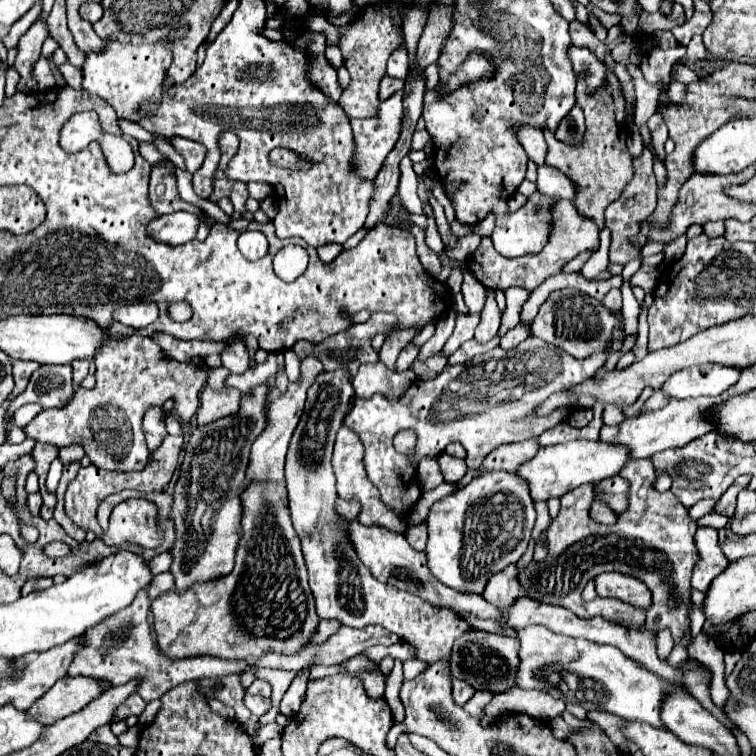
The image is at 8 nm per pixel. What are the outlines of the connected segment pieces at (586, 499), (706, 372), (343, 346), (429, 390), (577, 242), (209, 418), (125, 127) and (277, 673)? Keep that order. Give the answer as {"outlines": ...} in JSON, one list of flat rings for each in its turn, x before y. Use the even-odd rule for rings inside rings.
{"outlines":[[[651,458,631,460,621,470,621,476,629,480,629,508,619,514,615,526,597,524,590,517,589,508,594,500,591,484,583,484,573,492,561,496,559,516,549,528,549,554,541,564,531,562,523,572,519,572,521,588,527,596,559,604,575,612,579,618,605,616,605,620,617,620,617,624,645,624,645,612,633,608,615,598,595,598,591,602,581,600,583,586,601,572,625,572,627,576,637,576,653,594,653,604,647,612,647,624,655,632,667,628,671,630,673,642,679,644,691,626,691,572,697,562,697,548,693,534,697,530,695,520,689,518,687,508,677,500,677,496,667,492,657,492,653,488,655,468]],[[699,364,697,368,685,368,675,372,661,390,671,398,689,396,717,396,731,388,739,380,739,368,727,368,723,364]],[[375,312,367,322,361,322,361,324,353,324,349,330,343,330,343,332,339,332,339,334,333,334,333,336,329,336,325,342,321,342,321,344,309,344,307,340,299,340,291,350,299,356,299,360,305,360,305,358,309,358,309,356,317,356,321,362,323,362,323,368,329,372,329,370,337,370,337,368,345,368,345,370,349,370,351,372,351,378,357,374,357,368,361,366,361,364,373,364,373,362,377,362,377,358,379,358,379,354,371,348,371,338,375,336,375,334,379,334,379,332,387,332,387,330,391,330,395,326,395,316,393,314,389,314,389,312]],[[527,338,513,350,495,348,475,356,469,364,445,366,433,380,415,380,399,400,373,396,369,400,355,398,343,424,353,426,353,432,365,446,367,478,381,492,381,498,393,510,407,514,421,496,415,482,415,466,427,454,439,454,451,442,461,442,467,450,467,466,479,468,483,458,501,444,521,442,531,436,541,436,545,430,565,422,571,412,551,412,549,416,533,416,537,404,543,404,553,392,575,388,595,376,605,364,607,352,597,352,587,358,573,358,555,344],[403,428,417,432,417,450,411,460,393,450,393,436]],[[553,200,551,204,551,224,549,224,549,238,547,244,543,246,541,252,521,256,521,258,505,258,493,248,491,238,483,238,479,248,471,254,469,258,469,268,473,270,475,278,485,286,485,288,509,288,509,286,519,286,529,292,533,292,543,280,547,280,553,274,559,274,563,266,573,260,579,252,597,248,599,246,599,232,597,224,589,220,587,216,581,216,577,208,573,208,573,200]],[[206,386,200,394,200,406,197,410,197,424,211,424,213,420,233,416,241,404,242,393,234,388,234,394,229,394,227,388,213,390]],[[119,118,117,124,119,124,119,128,121,128,125,134,129,134,129,136,133,136,133,138,137,138,137,140,151,142,151,134,149,134,141,124,137,124,137,122,133,122,133,120,125,120,125,118]],[[249,668,249,672,253,672,257,678,267,680,267,682,271,684,271,688,273,688,273,694,271,694,271,708,269,708,269,712,265,712,265,716,259,718,257,728,255,728,255,732,251,734,251,738,253,738,253,742,255,742,255,738,257,738,257,734,259,734,259,728,265,726,265,724,269,724,269,722,273,722,273,720,277,718,277,714,279,714,279,702,281,702,283,694,287,692,291,680,295,678,295,672,277,670,277,668]]]}

